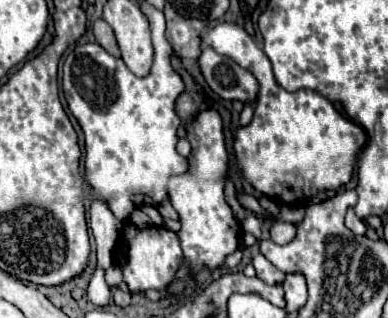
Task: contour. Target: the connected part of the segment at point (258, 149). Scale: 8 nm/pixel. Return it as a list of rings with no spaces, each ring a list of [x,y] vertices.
[[[221,23],[203,31],[201,45],[231,57],[249,69],[261,85],[253,121],[241,127],[235,139],[237,165],[257,191],[267,197],[281,197],[285,203],[307,205],[311,195],[337,189],[351,179],[357,153],[367,143],[367,135],[359,125],[339,115],[331,101],[313,89],[299,89],[295,93],[281,89],[273,77],[269,57],[239,23]]]

